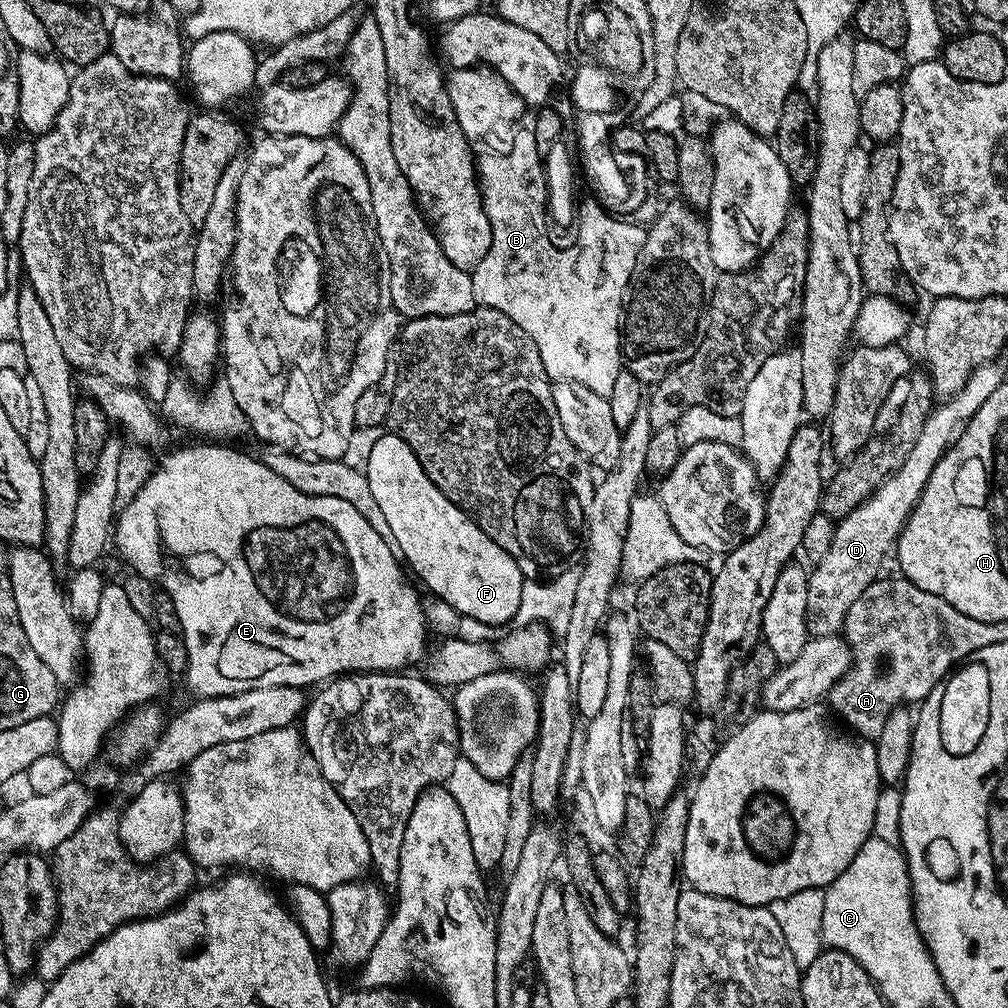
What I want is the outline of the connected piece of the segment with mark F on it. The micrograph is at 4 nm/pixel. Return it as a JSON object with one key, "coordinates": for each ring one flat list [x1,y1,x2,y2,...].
{"coordinates":[[386,434,379,438,370,451,366,475,370,482,370,494,374,494,374,502,378,502,378,510,382,510,382,515,390,526,391,539,399,555,406,564,408,562,410,572,412,567,411,575,417,581,420,579,432,591,433,597,454,606,454,610,458,610,461,616,476,618,487,626,517,619,526,579,518,570,518,562,514,562,514,558,506,554,506,550,502,550,498,542,491,540,460,507,450,502,450,498,446,498,446,494,442,494,442,490,438,490,434,482,430,482,414,450,410,450,403,438,395,434]]}

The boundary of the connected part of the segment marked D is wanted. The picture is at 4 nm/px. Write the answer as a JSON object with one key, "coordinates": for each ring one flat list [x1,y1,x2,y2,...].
{"coordinates":[[996,366,976,368,968,381,964,383,962,390,941,403,944,404,941,408,940,405,933,407,932,411,928,413,922,430,912,441,910,454,904,459,898,471,892,473,870,499,862,501,849,516,843,517,836,524,836,533,832,535,833,544,830,546,830,550,824,559,814,564,808,577,807,622,813,637,835,636,843,629,844,619,847,617,850,606,854,606,854,598,858,598,862,594,862,590,866,590,866,586,870,586,881,575,880,567,884,564,884,555,887,552,889,555,893,551,896,541,900,539,900,531,908,521,913,506,919,502,922,490,926,486,928,476,934,470,934,466,944,457,956,437,964,431,965,426,972,420,972,415,982,406,982,402,986,402,986,398,990,398,990,394,994,394,994,390,998,390,1001,382,1002,376]]}

